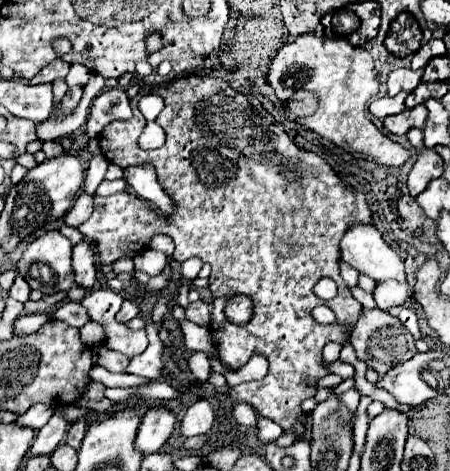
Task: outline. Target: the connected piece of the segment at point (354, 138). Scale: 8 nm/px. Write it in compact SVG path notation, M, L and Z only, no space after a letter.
M315 33L299 35L293 43L283 45L267 73L267 83L275 91L277 99L285 103L291 93L299 89L307 89L319 97L319 111L311 117L297 119L303 127L319 133L325 139L337 143L337 139L345 141L353 151L367 155L367 159L387 165L401 167L409 159L409 151L399 143L391 141L383 135L367 117L365 105L379 91L379 81L373 67L373 57L363 47L353 47L343 37L317 37Z

